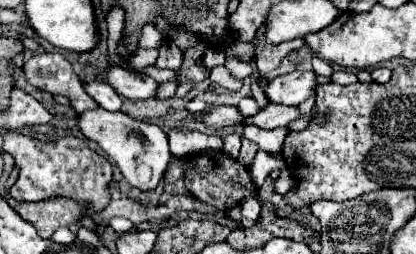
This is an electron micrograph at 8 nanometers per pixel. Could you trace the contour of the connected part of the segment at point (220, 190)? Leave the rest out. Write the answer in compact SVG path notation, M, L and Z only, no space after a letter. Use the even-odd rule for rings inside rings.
M202 151L190 157L180 157L184 169L186 169L186 189L202 203L208 203L220 211L230 211L236 205L240 205L244 199L256 195L258 187L252 181L252 175L248 167L240 165L236 159L226 155L224 151Z

